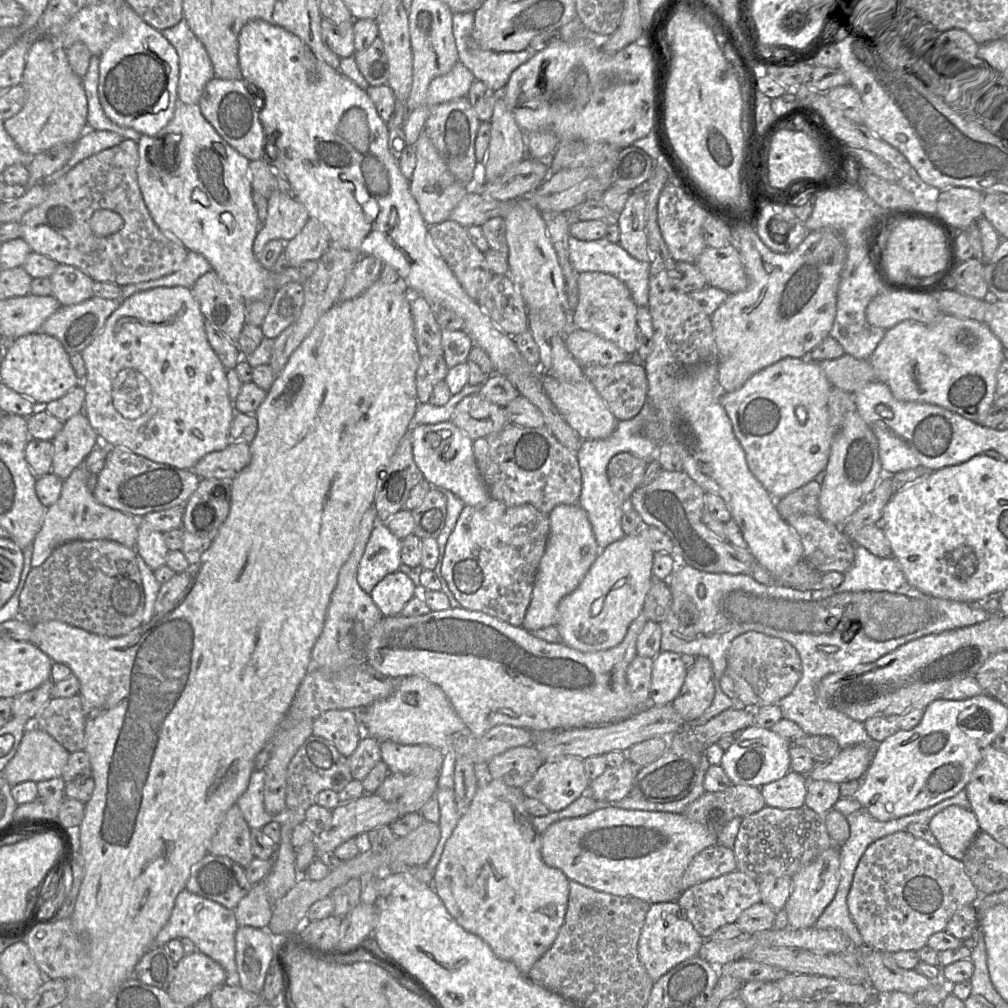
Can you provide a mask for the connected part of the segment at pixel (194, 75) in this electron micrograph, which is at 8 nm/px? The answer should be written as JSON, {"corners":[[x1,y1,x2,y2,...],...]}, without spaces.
{"corners":[[184,17,173,27,160,33,175,48,179,60,178,99,187,104,199,104,214,70,202,42,189,28]]}

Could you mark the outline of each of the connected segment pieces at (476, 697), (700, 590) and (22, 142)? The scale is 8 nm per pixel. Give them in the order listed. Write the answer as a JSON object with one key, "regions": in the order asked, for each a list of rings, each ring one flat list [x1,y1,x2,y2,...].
{"regions":[[[450,607,412,617,401,614,383,616,369,633,365,662,386,676,421,676,438,685,476,739,502,724,525,728,532,733,597,727,637,714,626,674,637,655,636,641,646,621,647,617,641,612,630,624,620,644,607,650,581,652,564,643,548,643,522,626,463,607]],[[855,546,855,556,854,556,854,562,853,565,851,566,851,568,849,570,847,570,844,573,844,578,843,578,843,582,836,588,834,589,819,589,819,590,810,590,810,591,800,591,794,588,791,588,789,586,786,585,781,585,781,584,776,584,776,585,765,585,765,584,761,584,759,582,757,582,751,575,749,574,729,574,729,573,710,573,710,572,704,572,695,568,692,568,689,565,686,564,678,564,676,566,676,568,674,569,674,571,670,574,669,578,667,579,667,586,669,587,669,590,671,592,672,595,672,604,671,604,671,608,669,611,668,616,666,617,666,619,662,622,660,622,660,627,661,627,661,641,660,641,660,651,665,652,665,651,670,651,670,652,675,652,678,654,688,654,688,655,692,655,694,657,698,657,698,656,705,656,709,659,709,661,712,664,712,668,713,668,713,675,714,675,714,679,720,680,720,678,725,674,726,672,726,668,727,668,727,654,728,654,728,650,729,647,732,643,732,641,739,635,746,633,746,632,750,632,750,631,755,631,755,632,759,632,762,634,765,634,767,636,771,636,771,637,777,637,777,638,781,638,787,642,789,642,798,652,800,659,801,659,801,665,802,665,802,673,801,673,801,678,799,679,798,683,796,684,796,686,794,687,794,689,791,691,790,694,788,694,787,696,785,696,784,698,782,698,781,700,779,700,779,702,777,703,781,709,782,712,782,718,784,719,788,719,791,720,793,722,795,722,804,732,807,736,817,736,817,735,821,735,821,736,829,736,832,737,833,739,836,740,836,742,838,743,839,747,841,750,855,746,855,745,867,745,868,747,871,747,873,750,873,756,874,756,874,750,875,750,875,746,876,743,874,742,874,740,867,734,864,723,853,720,852,718,850,718,849,716,847,716,846,714,832,708,829,707,827,705,825,705,824,703,822,703,816,694,816,687,818,685,818,683,821,681,821,679,823,677,825,677,828,674,832,674,832,673,837,673,837,672,848,672,853,670,856,666,858,665,862,665,862,664,867,664,867,663,871,663,874,662,876,660,878,660,879,658,881,658,882,656,888,654,889,652,895,650,897,647,908,643,912,640,915,640,917,638,920,638,922,636,925,635,929,635,929,634,937,634,937,633,941,633,944,631,949,631,949,630,954,630,954,629,958,629,958,628,963,628,963,627,967,627,967,626,972,626,975,625,977,623,981,623,986,621,987,619,989,619,991,617,992,614,988,613,982,606,981,606,981,602,960,602,960,601,955,601,955,600,949,600,949,599,943,599,943,598,938,598,938,597,934,597,928,594,925,594,921,591,919,591,918,589,914,588,913,586,911,586,905,576,904,573,899,565,899,563,896,561,895,558,893,557,888,557,888,558,880,558,877,557,875,555,873,555,872,553,869,552,869,550,867,550,865,547,863,546]],[[40,38,32,43,20,83,27,93,26,103,16,115,3,122,4,129,24,153,35,156,59,144,75,144,87,130,88,103,82,79,70,67,61,43,50,38]]]}

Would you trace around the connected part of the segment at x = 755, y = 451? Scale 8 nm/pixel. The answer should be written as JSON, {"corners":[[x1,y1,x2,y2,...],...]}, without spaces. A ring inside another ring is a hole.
{"corners":[[786,357,752,375,740,389,722,394,720,402,745,451,748,467,774,499,802,487,825,470,834,439,827,407,831,388,831,383,816,361,809,357]]}

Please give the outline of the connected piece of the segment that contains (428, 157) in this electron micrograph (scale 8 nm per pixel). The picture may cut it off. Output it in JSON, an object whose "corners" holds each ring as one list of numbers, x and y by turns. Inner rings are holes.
{"corners":[[424,132,420,134,415,149,416,166,410,180,410,191,419,205,424,221,428,226,433,226,449,220,453,209,469,192,465,186,456,181,447,164]]}

